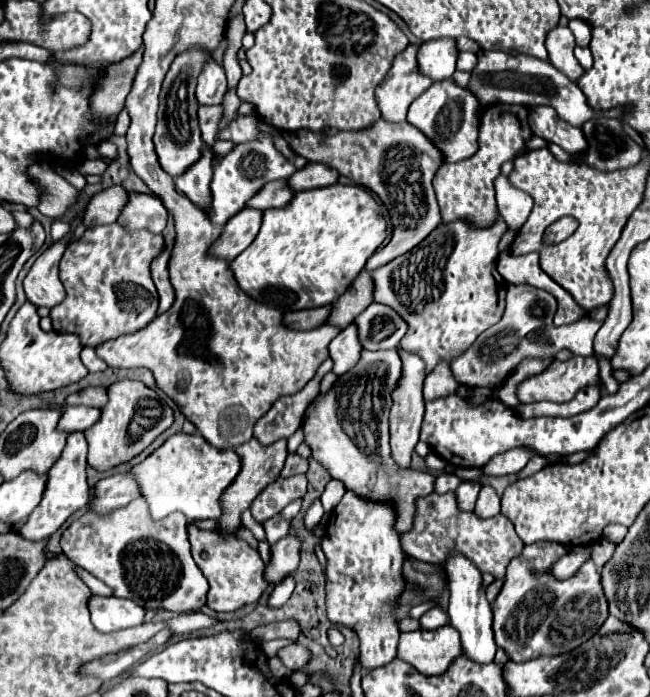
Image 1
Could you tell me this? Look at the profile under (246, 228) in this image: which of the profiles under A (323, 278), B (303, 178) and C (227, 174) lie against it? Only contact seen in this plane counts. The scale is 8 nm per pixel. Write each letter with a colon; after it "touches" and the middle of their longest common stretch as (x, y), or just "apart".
A: touches (252, 241)
B: apart
C: touches (233, 216)

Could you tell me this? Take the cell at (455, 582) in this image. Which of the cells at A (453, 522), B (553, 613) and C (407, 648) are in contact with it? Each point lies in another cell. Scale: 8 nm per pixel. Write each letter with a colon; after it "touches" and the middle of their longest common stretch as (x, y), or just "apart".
A: touches (464, 556)
B: touches (492, 627)
C: touches (459, 637)

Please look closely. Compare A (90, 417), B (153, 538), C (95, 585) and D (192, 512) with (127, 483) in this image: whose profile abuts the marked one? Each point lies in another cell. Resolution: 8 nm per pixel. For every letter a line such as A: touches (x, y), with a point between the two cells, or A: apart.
A: apart
B: touches (111, 510)
C: apart
D: touches (136, 481)

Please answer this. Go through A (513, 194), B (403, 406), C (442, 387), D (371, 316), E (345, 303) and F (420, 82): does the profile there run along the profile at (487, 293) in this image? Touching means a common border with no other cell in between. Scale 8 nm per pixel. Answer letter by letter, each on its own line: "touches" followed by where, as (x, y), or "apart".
A: touches (503, 219)
B: touches (416, 354)
C: touches (438, 363)
D: touches (398, 314)
E: touches (373, 286)
F: apart

